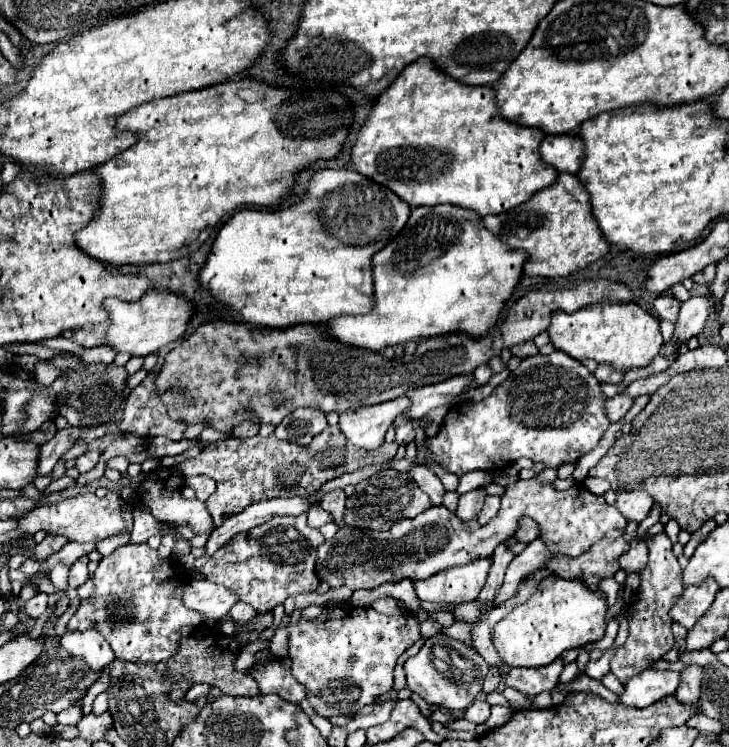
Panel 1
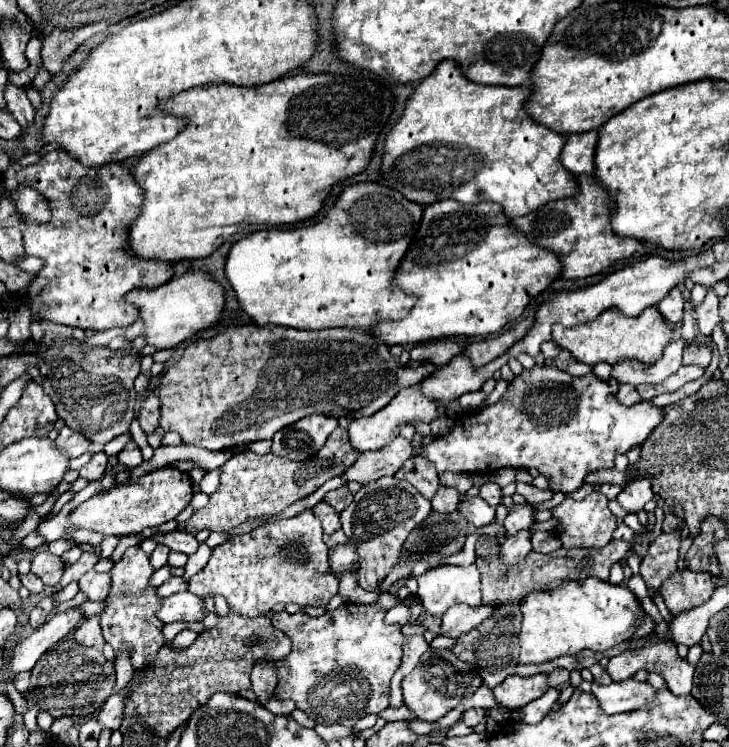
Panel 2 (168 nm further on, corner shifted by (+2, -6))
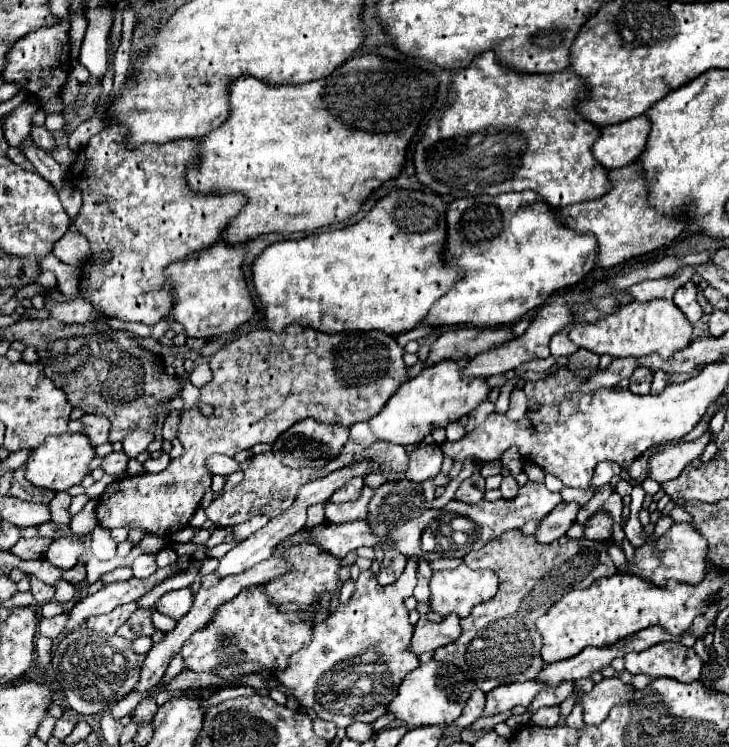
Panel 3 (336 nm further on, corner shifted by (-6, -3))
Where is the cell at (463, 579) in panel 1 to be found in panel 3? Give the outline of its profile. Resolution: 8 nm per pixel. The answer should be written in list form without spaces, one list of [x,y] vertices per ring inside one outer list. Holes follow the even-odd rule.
[[[461,564],[455,570],[443,570],[443,572],[433,572],[431,580],[431,598],[429,606],[431,612],[437,612],[439,616],[447,616],[455,612],[459,618],[467,618],[473,610],[473,606],[491,600],[497,594],[497,576],[491,570],[471,570],[469,566]]]

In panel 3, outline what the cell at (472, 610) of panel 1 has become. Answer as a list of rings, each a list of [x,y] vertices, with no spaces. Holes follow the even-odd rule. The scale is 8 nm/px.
[[[449,614],[441,622],[431,622],[427,616],[421,616],[415,624],[415,634],[411,638],[409,650],[419,656],[423,652],[433,652],[439,646],[451,644],[459,636],[459,616]]]

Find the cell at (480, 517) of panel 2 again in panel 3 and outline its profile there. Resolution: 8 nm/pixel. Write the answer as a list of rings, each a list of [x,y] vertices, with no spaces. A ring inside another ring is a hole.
[[[475,474],[461,482],[461,486],[455,492],[455,500],[475,504],[475,502],[483,500],[483,492],[485,492],[485,480],[481,478],[481,474]]]

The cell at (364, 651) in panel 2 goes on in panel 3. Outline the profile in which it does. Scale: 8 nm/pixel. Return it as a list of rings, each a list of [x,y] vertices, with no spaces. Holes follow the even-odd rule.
[[[409,560],[401,578],[391,586],[381,586],[371,572],[361,572],[355,584],[355,592],[349,602],[339,604],[337,610],[323,622],[313,628],[313,640],[309,648],[299,650],[291,656],[289,666],[275,676],[287,688],[291,688],[291,696],[297,696],[305,708],[313,708],[319,718],[335,722],[339,728],[347,728],[353,722],[373,722],[375,718],[385,714],[387,704],[399,690],[401,680],[419,666],[419,660],[413,652],[407,652],[407,644],[413,636],[413,626],[407,618],[407,608],[403,604],[405,596],[413,594],[417,584],[417,562]]]

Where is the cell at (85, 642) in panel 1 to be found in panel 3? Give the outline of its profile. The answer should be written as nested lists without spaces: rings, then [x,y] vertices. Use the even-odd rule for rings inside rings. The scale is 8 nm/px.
[[[129,602],[129,604],[123,604],[119,608],[115,608],[113,612],[109,614],[101,614],[101,616],[89,616],[87,618],[87,626],[91,630],[101,630],[101,632],[107,632],[107,634],[115,634],[125,622],[127,618],[137,610],[137,604],[135,602]]]

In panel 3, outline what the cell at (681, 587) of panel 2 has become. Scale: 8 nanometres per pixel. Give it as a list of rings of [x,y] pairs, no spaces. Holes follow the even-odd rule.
[[[673,524],[663,536],[659,538],[647,538],[643,546],[635,548],[635,556],[629,562],[627,560],[627,572],[651,580],[657,586],[663,586],[669,578],[681,580],[687,584],[699,584],[705,576],[707,566],[707,540],[691,528],[691,524]]]

